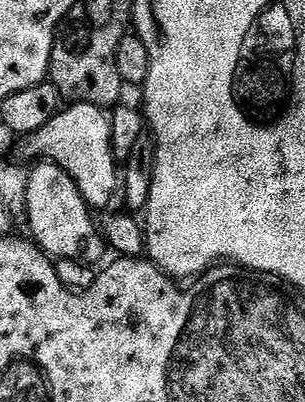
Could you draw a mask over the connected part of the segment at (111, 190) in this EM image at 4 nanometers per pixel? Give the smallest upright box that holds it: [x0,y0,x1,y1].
[34,103,118,209]

